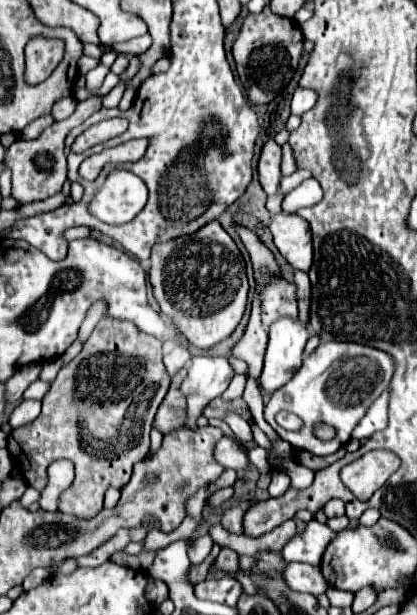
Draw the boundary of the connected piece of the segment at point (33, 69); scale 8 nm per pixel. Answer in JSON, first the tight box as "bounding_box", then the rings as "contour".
{"bounding_box":[25,38,63,86],"contour":[[[33,38],[25,46],[25,82],[35,86],[43,82],[63,58],[63,42],[49,38]]]}

